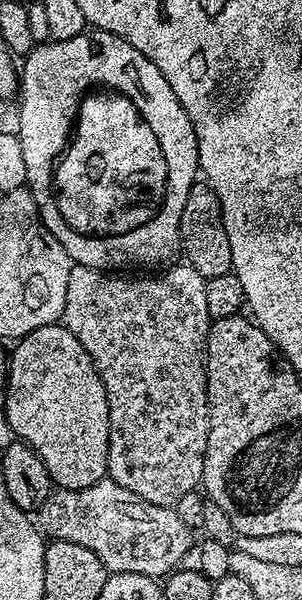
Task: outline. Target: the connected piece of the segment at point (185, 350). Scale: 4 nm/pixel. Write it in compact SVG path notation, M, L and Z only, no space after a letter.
M186 265L164 270L160 279L122 279L119 275L72 266L61 323L81 341L81 349L89 353L105 389L109 405L107 475L153 505L174 508L185 493L196 490L203 481L209 433L207 334L213 322L205 302L207 280Z

